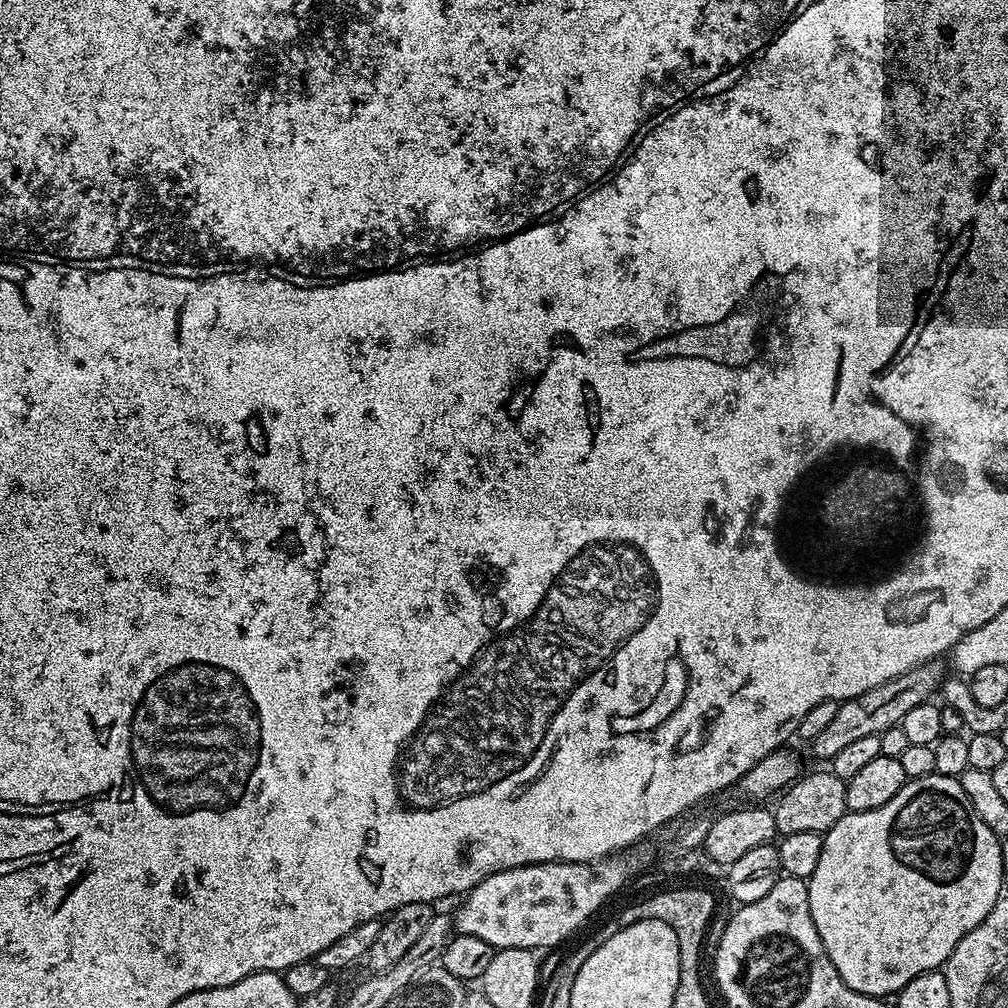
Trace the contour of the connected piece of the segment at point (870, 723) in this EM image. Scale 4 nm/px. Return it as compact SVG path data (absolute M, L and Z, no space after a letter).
M939 659L929 660L926 664L919 664L911 668L906 674L895 676L882 686L874 686L874 690L866 690L866 694L858 694L849 700L840 701L838 714L834 714L827 726L825 726L818 738L810 742L810 748L818 759L830 762L834 754L849 744L853 744L857 738L867 736L879 736L888 728L895 728L907 712L914 710L914 706L931 701L937 695L938 689L946 679L944 668Z

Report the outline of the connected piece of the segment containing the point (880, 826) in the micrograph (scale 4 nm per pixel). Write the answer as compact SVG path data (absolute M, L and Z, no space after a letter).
M933 774L926 778L909 780L907 784L902 786L902 790L898 790L898 794L894 794L894 798L890 798L890 802L886 802L886 806L882 806L878 810L866 810L865 812L847 811L844 813L844 817L842 817L841 820L834 822L834 826L831 830L823 833L823 837L822 858L818 858L818 866L814 870L814 874L807 879L810 918L814 918L814 926L818 930L818 938L822 938L822 946L826 950L830 962L834 962L834 970L838 970L842 982L846 982L846 986L850 986L850 990L858 990L858 994L866 994L867 996L875 996L877 998L892 998L900 993L900 991L914 978L918 978L918 974L943 969L944 964L950 958L950 954L954 954L954 946L958 946L958 942L962 942L962 938L966 938L966 934L970 934L970 930L974 930L974 926L978 926L984 921L986 914L990 914L992 907L1002 899L1003 892L1000 891L1006 888L1006 881L1002 878L1001 837L996 836L994 830L990 830L990 826L986 826L986 822L982 822L982 818L978 818L974 806L970 806L970 798L966 798L966 790L962 790L959 779L955 776L938 776Z

